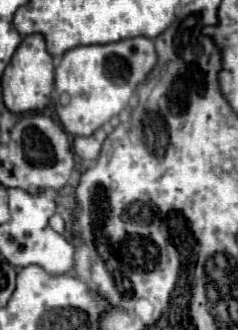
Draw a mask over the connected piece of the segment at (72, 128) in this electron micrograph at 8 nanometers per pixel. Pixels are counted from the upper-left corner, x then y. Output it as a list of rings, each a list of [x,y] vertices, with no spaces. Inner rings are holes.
[[[147,37],[123,39],[107,45],[85,45],[69,49],[55,67],[53,103],[61,125],[71,135],[91,135],[117,117],[129,103],[137,85],[145,81],[157,63],[155,45]]]

